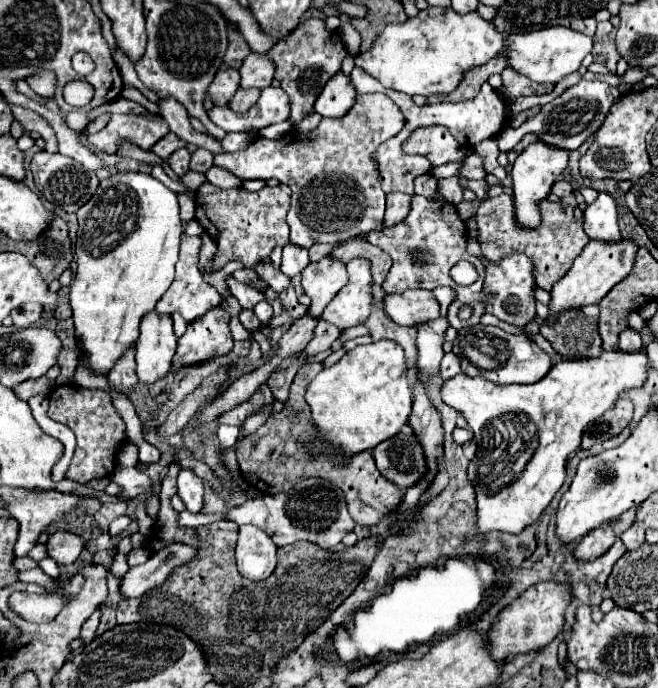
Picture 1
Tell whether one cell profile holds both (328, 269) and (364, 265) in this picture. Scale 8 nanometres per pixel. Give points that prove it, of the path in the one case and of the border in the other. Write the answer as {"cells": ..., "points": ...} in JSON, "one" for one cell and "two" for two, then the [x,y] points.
{"cells":"two","points":[[321,319],[324,308],[342,288],[348,285],[349,274],[347,265]]}

